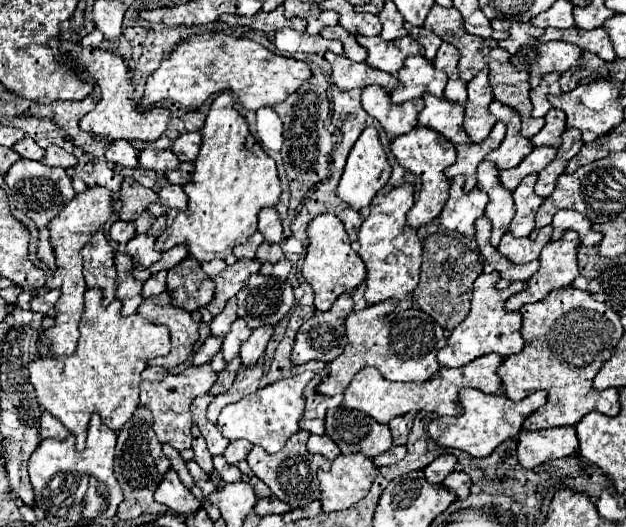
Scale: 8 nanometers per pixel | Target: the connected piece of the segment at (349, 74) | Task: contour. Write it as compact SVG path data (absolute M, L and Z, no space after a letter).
M326 53L326 59L332 65L332 79L336 87L342 91L368 85L380 85L386 91L394 91L400 87L400 81L394 75L388 75L386 71L380 69L372 69L366 63L356 63L336 53Z

